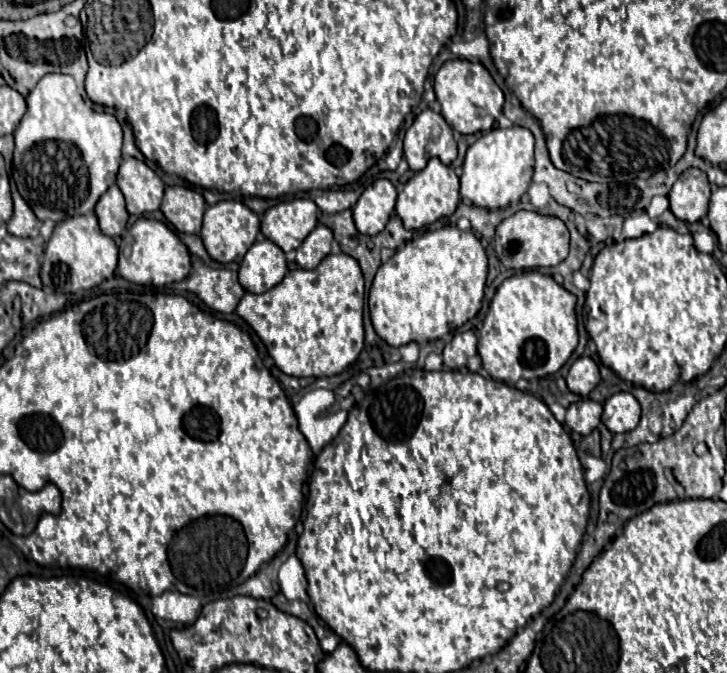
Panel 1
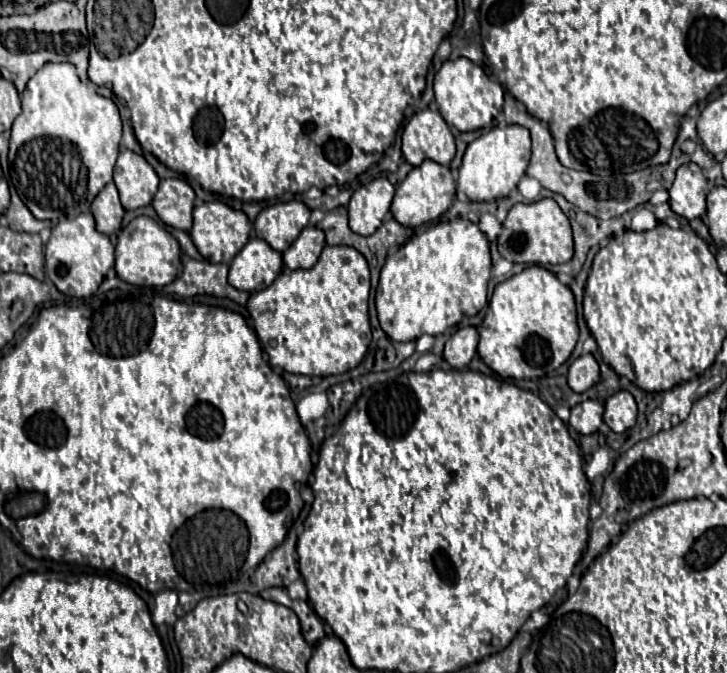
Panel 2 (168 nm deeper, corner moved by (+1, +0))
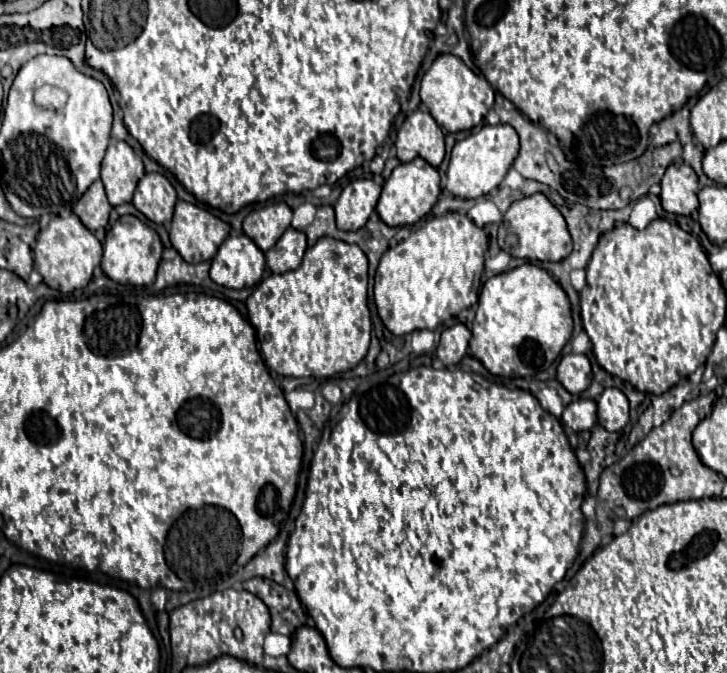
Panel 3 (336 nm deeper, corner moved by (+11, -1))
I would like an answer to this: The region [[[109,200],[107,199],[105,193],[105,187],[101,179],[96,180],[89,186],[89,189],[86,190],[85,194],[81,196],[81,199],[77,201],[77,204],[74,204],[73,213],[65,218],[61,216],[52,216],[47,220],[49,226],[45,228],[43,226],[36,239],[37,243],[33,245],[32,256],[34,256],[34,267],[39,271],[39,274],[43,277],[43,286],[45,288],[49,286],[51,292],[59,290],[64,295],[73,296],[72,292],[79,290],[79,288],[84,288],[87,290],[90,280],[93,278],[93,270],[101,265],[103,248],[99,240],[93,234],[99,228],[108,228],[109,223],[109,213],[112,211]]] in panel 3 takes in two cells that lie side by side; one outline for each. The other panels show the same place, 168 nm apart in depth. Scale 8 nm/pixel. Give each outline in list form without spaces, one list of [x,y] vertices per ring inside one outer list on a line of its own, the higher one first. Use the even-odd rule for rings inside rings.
[[[98,179],[89,186],[77,204],[74,204],[73,213],[85,228],[94,233],[99,228],[109,227],[109,213],[113,207],[107,199],[103,181]]]
[[[74,213],[65,216],[65,218],[61,218],[61,216],[52,216],[47,222],[49,222],[49,226],[47,226],[47,228],[43,226],[40,229],[36,239],[37,243],[33,245],[32,249],[34,267],[36,267],[36,270],[39,271],[39,274],[43,277],[43,286],[45,286],[45,288],[49,286],[51,292],[59,290],[59,292],[69,296],[75,295],[72,292],[79,290],[79,288],[87,290],[90,280],[93,278],[93,270],[101,265],[103,256],[101,242],[97,240],[96,236],[91,233],[88,228],[85,228],[84,224],[81,223],[81,220],[79,220]]]

